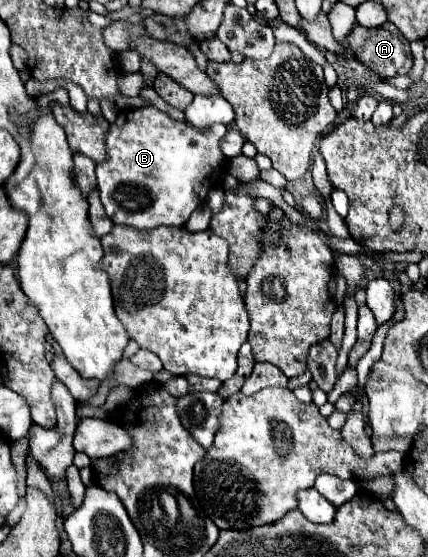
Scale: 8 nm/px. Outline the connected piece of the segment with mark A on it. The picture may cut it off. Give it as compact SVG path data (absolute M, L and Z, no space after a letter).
M392 22L380 28L356 26L348 34L348 48L366 68L378 72L380 78L402 76L412 68L410 42Z

